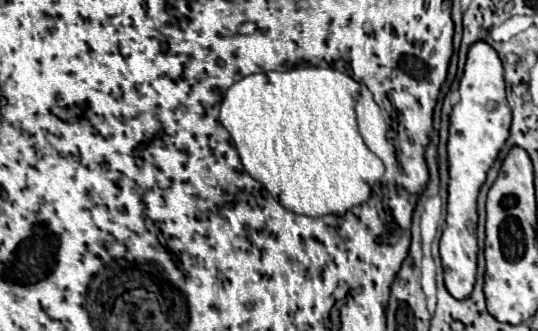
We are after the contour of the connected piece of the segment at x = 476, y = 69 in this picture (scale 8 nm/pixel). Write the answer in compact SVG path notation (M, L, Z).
M476 42L468 50L464 76L460 80L460 102L450 114L450 138L448 138L448 218L446 230L440 238L440 256L444 268L444 284L456 300L466 300L474 288L476 276L476 198L478 190L486 180L490 166L502 150L508 128L512 122L512 110L506 100L504 70L496 50L486 42Z

